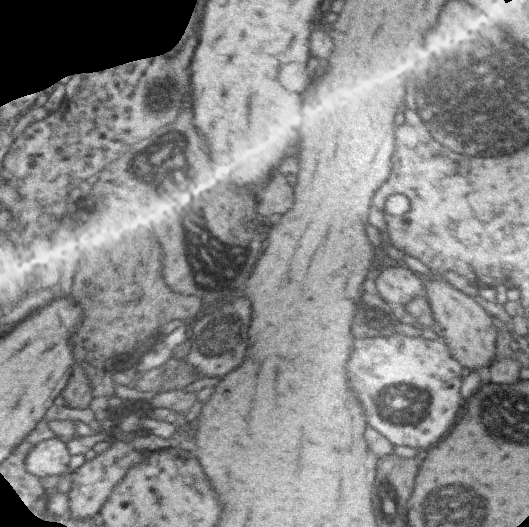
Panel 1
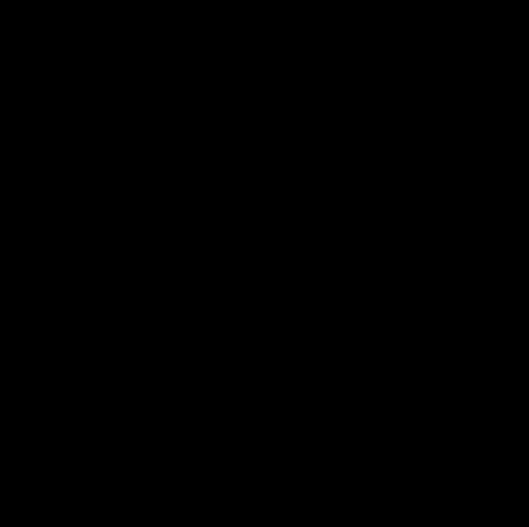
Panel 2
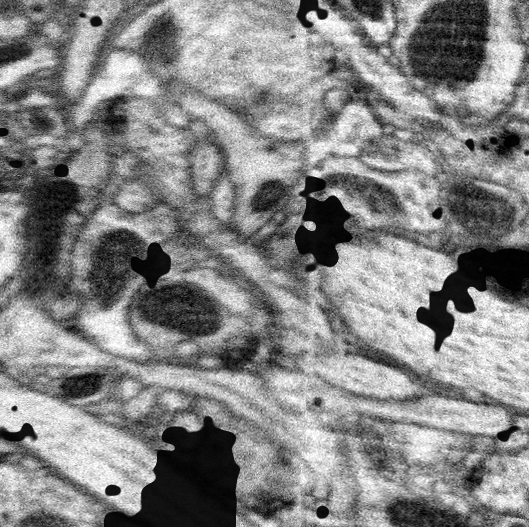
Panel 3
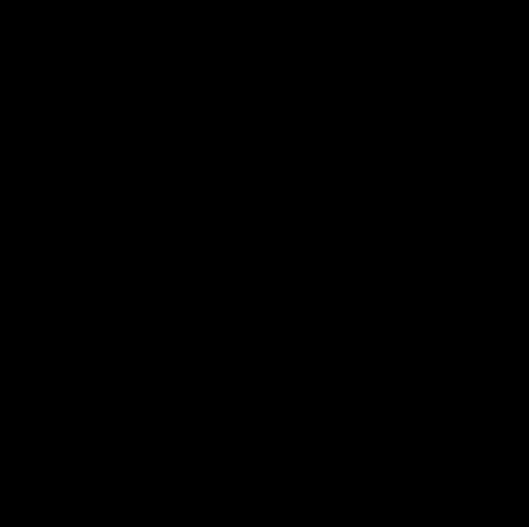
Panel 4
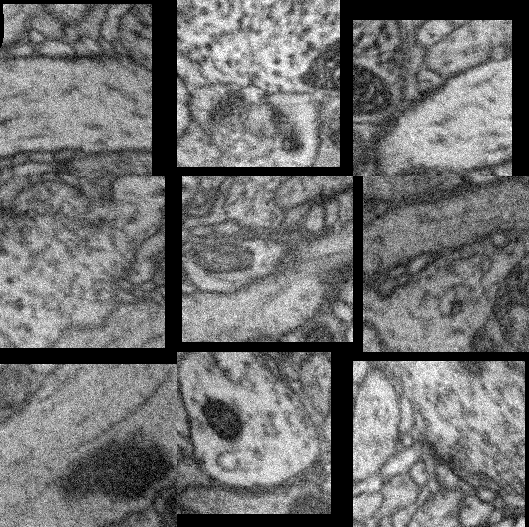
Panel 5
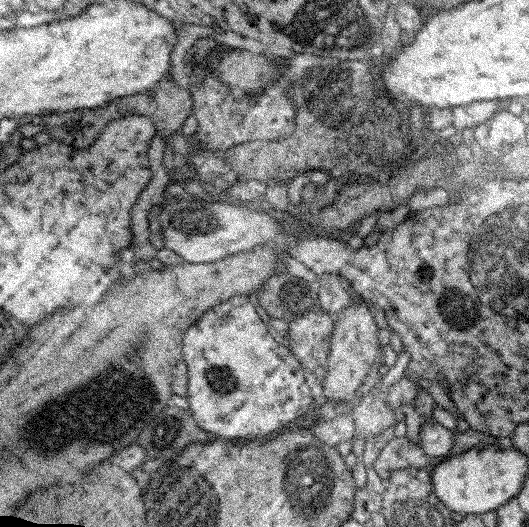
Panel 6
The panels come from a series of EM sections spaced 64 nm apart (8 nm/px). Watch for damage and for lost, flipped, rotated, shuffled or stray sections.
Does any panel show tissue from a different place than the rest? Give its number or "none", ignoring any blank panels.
3

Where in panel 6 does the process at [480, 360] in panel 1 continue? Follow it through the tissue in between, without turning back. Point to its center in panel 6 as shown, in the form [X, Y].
[353, 346]

